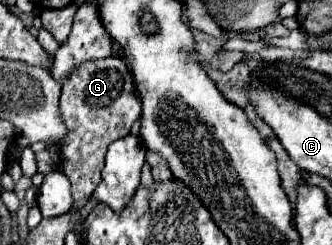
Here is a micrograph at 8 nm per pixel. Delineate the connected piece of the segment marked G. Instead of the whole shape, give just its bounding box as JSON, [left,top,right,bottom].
[61,56,141,198]

